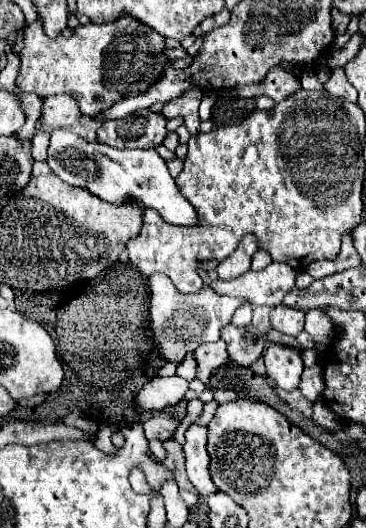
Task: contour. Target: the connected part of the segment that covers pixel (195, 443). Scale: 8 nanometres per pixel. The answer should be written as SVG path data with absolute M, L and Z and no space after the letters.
M191 425L185 431L185 445L183 453L187 459L187 477L197 489L201 497L213 495L217 487L211 483L211 475L207 471L209 467L209 455L207 455L207 429L201 425Z

